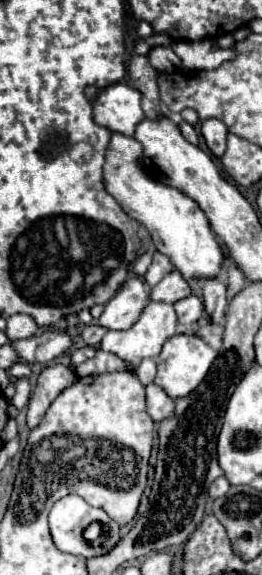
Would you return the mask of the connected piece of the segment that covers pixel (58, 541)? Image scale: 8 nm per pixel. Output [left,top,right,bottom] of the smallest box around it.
[49,494,121,558]

